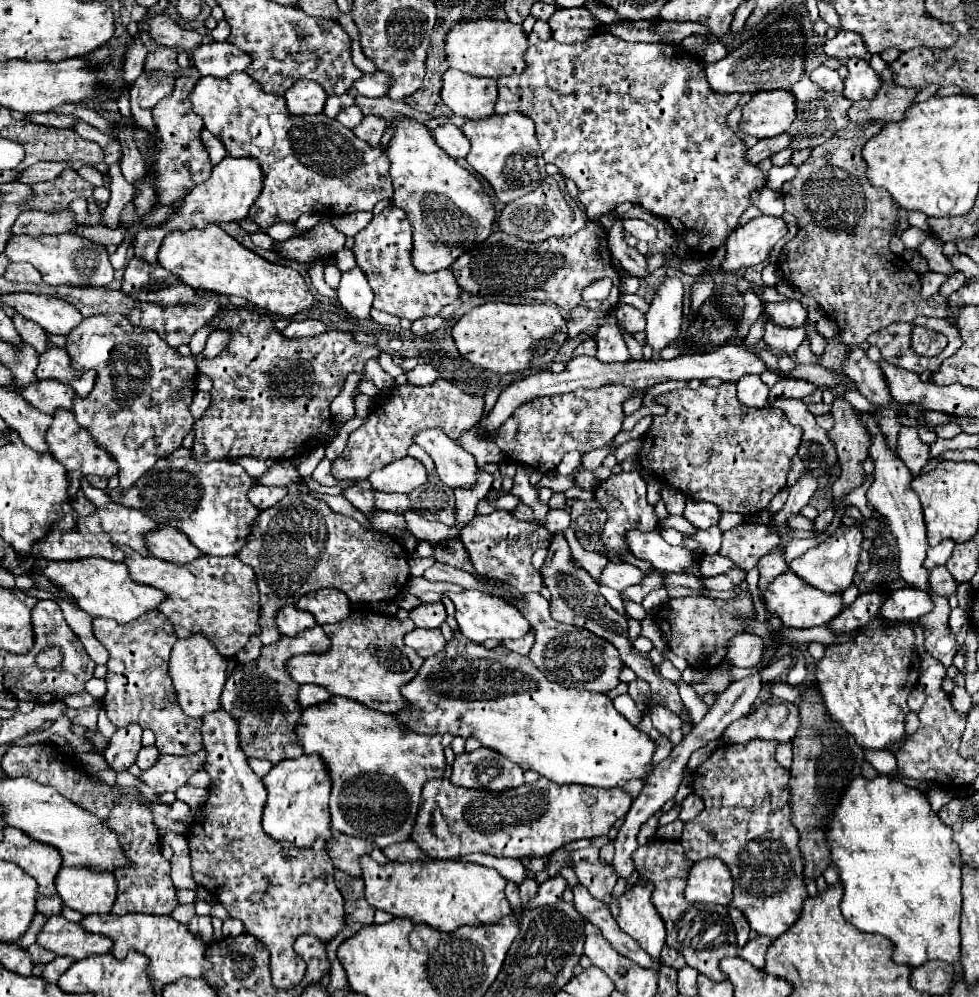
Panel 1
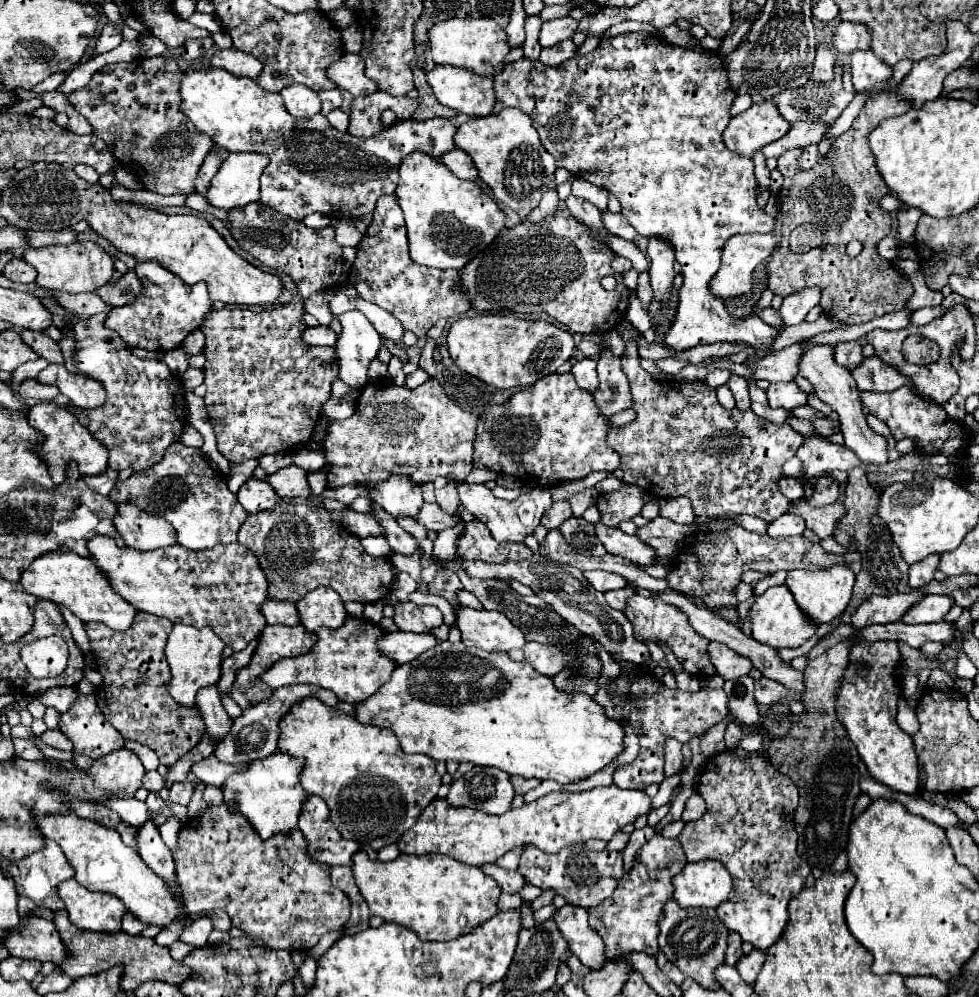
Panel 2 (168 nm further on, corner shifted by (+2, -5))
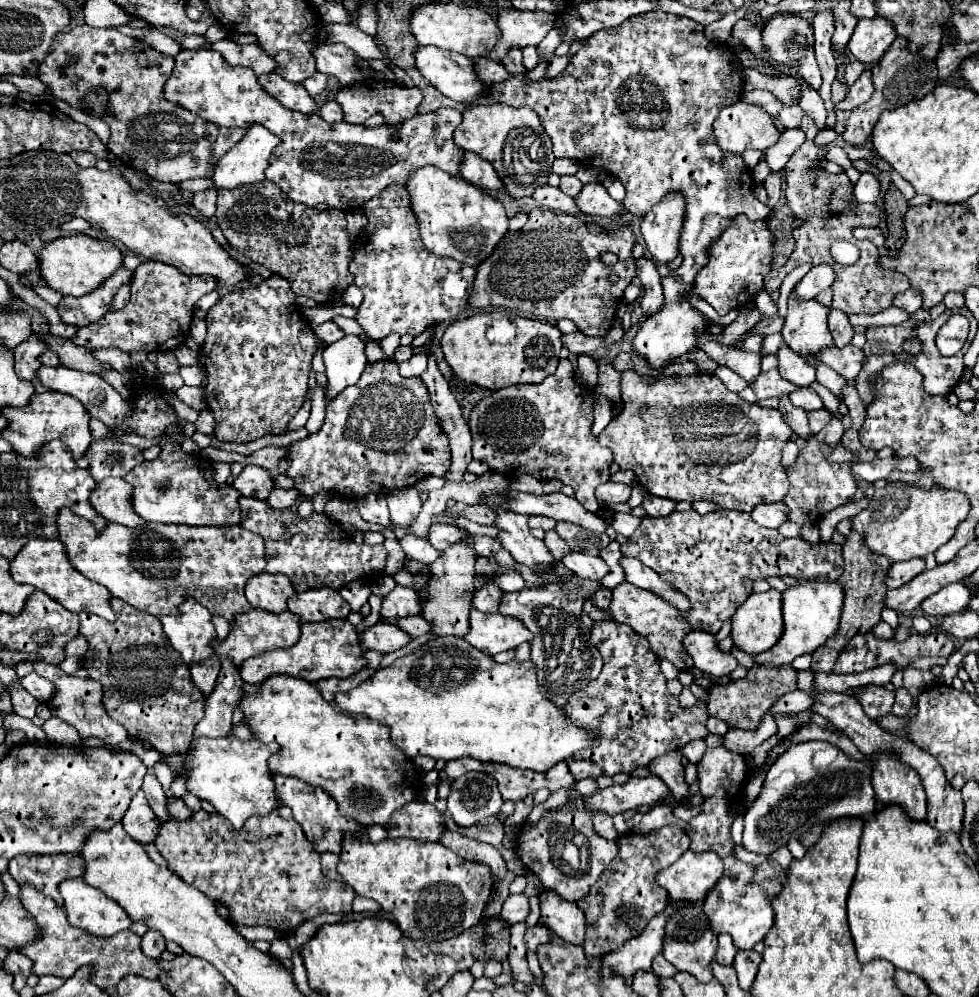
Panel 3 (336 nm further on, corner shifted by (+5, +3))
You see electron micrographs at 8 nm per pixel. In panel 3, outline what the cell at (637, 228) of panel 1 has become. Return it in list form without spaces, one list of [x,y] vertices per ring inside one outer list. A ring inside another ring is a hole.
[[[600,182],[584,184],[580,194],[574,200],[576,200],[576,206],[580,208],[580,212],[586,216],[596,216],[596,218],[600,218],[604,222],[612,222],[612,224],[620,222],[618,214],[622,210],[622,204],[612,200]]]

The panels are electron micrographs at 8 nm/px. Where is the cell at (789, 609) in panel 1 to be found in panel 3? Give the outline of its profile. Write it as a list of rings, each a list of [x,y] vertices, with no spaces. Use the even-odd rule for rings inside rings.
[[[778,590],[762,592],[762,594],[750,594],[746,602],[736,610],[732,618],[732,640],[734,646],[742,652],[748,652],[750,656],[756,656],[760,652],[766,652],[772,648],[784,632],[784,620],[782,620],[782,594]]]

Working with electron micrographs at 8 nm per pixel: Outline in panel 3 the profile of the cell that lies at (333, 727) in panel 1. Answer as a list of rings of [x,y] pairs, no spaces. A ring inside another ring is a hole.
[[[272,676],[256,692],[244,694],[236,708],[244,712],[244,722],[250,726],[254,738],[280,746],[268,760],[272,772],[296,776],[310,786],[326,790],[340,804],[340,812],[364,828],[372,824],[386,828],[392,812],[412,802],[420,790],[420,772],[392,744],[390,728],[340,712],[306,680]]]

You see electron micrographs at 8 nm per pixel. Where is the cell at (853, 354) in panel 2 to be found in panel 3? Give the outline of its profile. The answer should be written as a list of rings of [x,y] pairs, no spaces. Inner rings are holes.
[[[830,310],[828,326],[830,326],[830,334],[832,334],[832,338],[834,338],[834,344],[836,344],[838,348],[846,346],[846,344],[852,340],[854,330],[852,330],[852,324],[850,324],[846,312]]]

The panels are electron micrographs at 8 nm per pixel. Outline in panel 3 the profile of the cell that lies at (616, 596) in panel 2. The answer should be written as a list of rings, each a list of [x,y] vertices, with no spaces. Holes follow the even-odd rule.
[[[596,590],[596,594],[592,596],[592,602],[594,602],[596,608],[600,608],[600,610],[608,610],[610,600],[612,600],[612,592],[610,592],[610,590]]]

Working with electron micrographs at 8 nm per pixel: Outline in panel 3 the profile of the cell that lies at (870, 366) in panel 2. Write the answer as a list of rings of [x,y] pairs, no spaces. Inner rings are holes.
[[[848,344],[844,348],[824,348],[820,356],[816,356],[822,364],[828,364],[832,370],[842,374],[846,380],[854,380],[862,368],[864,352],[862,348],[856,348],[854,344]]]

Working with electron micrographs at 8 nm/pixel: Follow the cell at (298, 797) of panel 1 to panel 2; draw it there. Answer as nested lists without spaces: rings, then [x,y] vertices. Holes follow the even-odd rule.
[[[273,754],[263,760],[255,760],[249,764],[249,770],[243,774],[233,774],[223,784],[223,798],[233,804],[239,804],[239,812],[251,822],[257,834],[267,840],[275,834],[289,836],[291,830],[299,822],[299,812],[303,810],[303,802],[309,798],[309,792],[301,786],[301,770],[305,760],[287,756],[287,754]]]

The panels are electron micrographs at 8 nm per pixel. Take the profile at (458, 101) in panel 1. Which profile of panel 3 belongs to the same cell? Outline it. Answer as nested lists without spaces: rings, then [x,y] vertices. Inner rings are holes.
[[[418,46],[414,52],[420,74],[444,96],[476,104],[486,86],[474,74],[474,62],[458,52],[448,52],[436,46]]]

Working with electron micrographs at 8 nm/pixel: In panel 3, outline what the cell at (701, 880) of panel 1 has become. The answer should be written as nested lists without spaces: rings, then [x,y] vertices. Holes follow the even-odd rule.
[[[686,850],[672,866],[656,874],[656,882],[674,902],[702,902],[716,880],[720,880],[722,870],[722,858],[716,852]]]

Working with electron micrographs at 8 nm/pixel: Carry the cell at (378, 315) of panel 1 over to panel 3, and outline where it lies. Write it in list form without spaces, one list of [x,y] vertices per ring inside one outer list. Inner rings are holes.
[[[390,334],[390,336],[386,336],[386,338],[380,342],[380,348],[384,350],[384,354],[386,354],[388,358],[394,358],[394,352],[396,352],[398,346],[400,346],[400,336],[398,336],[398,334]]]

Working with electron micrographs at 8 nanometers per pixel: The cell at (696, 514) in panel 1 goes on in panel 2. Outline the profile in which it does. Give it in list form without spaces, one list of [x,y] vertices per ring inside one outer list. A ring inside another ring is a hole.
[[[667,498],[661,502],[659,516],[665,516],[677,524],[695,524],[695,514],[687,498]]]

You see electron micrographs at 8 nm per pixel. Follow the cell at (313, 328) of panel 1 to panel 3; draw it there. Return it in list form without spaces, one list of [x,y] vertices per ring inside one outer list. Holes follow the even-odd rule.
[[[332,320],[316,326],[316,328],[314,328],[314,334],[316,334],[320,340],[324,340],[326,344],[332,344],[332,342],[336,342],[336,340],[340,340],[340,338],[344,336],[344,332],[342,332]]]

